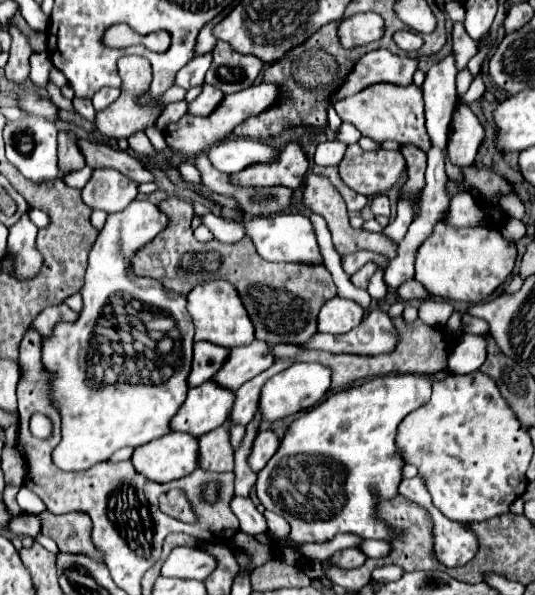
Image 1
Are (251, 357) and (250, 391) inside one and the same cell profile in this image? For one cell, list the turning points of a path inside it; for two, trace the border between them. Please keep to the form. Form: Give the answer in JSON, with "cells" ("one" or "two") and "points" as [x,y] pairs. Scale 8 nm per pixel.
{"cells":"two","points":[[235,391],[238,390],[246,382],[252,380],[254,377],[258,376],[259,374],[270,368],[275,363],[276,360]]}

